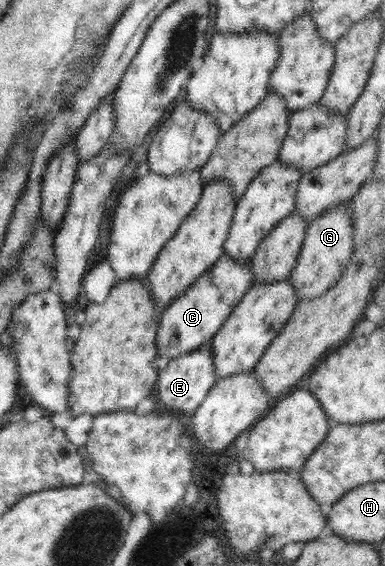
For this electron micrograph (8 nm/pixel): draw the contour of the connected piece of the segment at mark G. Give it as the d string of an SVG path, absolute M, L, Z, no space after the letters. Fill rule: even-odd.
M345 202L345 204L337 204L325 210L307 226L300 254L298 254L298 262L289 274L289 281L295 288L295 296L300 301L324 294L336 284L346 267L349 266L355 252L351 222L349 202Z

